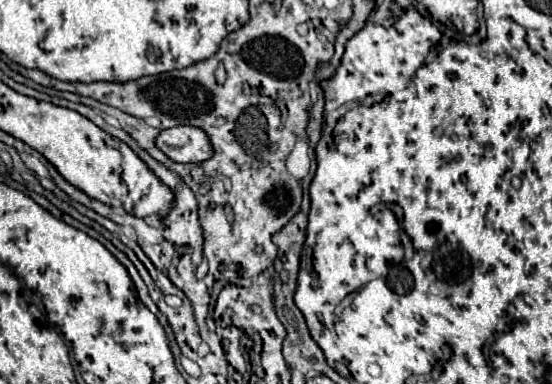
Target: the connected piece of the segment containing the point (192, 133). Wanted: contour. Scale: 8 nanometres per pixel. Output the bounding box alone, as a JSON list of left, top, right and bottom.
[156,126,212,162]

